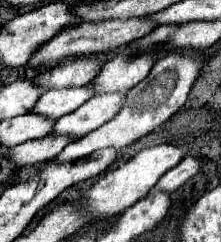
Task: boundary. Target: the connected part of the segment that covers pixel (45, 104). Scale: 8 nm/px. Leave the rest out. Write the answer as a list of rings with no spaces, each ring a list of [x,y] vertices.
[[[82,86],[82,88],[68,88],[68,90],[48,90],[44,92],[38,102],[34,104],[34,108],[30,110],[32,114],[44,116],[44,118],[52,118],[58,120],[64,114],[70,114],[72,110],[80,108],[86,100],[90,100],[92,94],[92,86]]]

